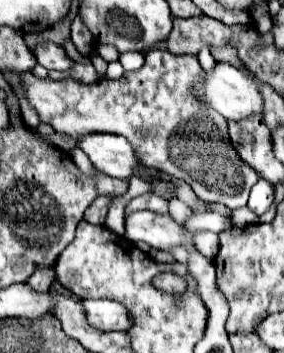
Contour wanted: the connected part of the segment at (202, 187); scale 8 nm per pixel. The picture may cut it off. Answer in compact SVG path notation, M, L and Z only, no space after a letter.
M151 49L139 71L127 71L115 81L83 85L75 79L37 79L29 71L23 73L23 81L29 103L37 109L41 121L53 125L57 133L65 133L77 141L89 133L123 135L145 167L189 183L203 201L239 209L247 205L249 191L259 175L233 151L227 119L195 95L193 81L201 75L203 69L195 55L173 55L167 49Z

